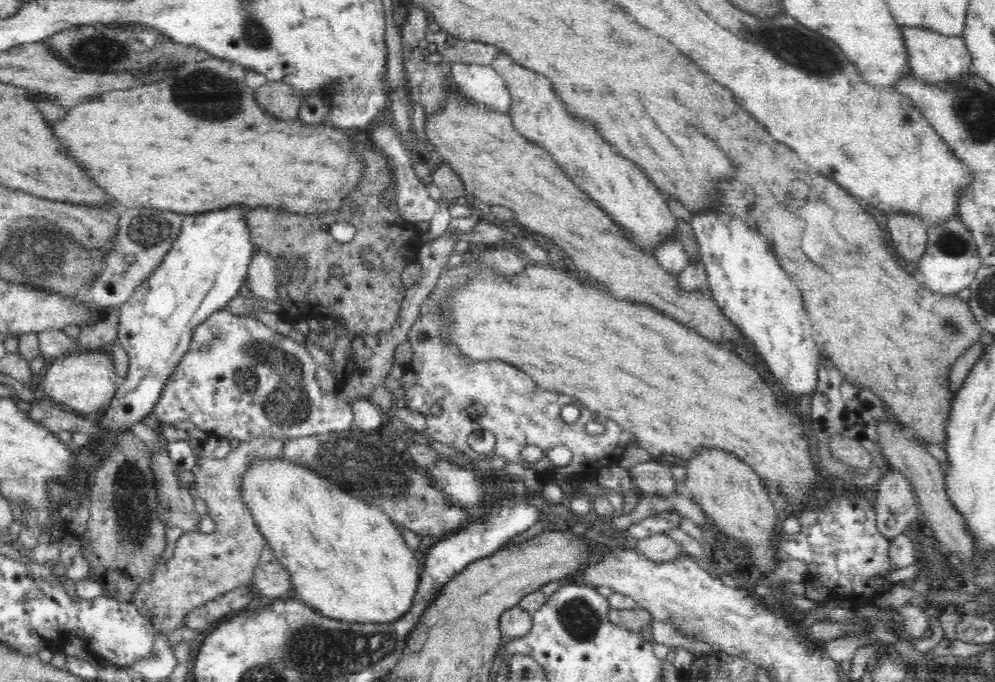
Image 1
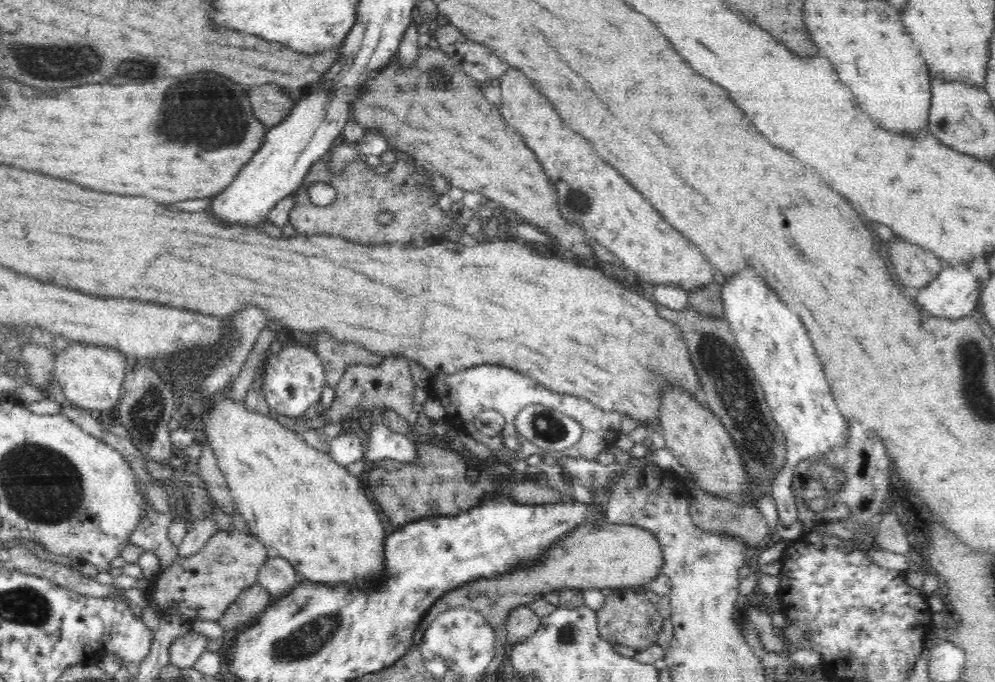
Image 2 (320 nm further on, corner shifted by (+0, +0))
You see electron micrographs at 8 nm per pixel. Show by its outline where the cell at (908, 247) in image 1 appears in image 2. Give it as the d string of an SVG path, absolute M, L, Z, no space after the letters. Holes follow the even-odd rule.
M896 238L890 244L890 262L900 282L908 288L924 288L940 274L941 260L931 251L917 244Z

